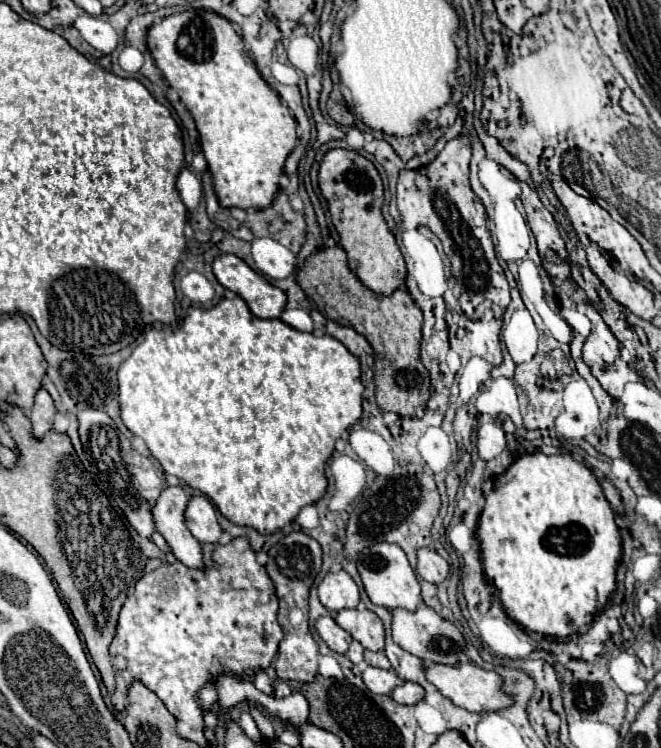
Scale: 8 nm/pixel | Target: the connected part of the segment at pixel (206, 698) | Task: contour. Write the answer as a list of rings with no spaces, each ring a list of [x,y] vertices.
[[[206,684],[202,690],[200,690],[200,706],[202,710],[214,710],[214,704],[216,704],[216,684]]]

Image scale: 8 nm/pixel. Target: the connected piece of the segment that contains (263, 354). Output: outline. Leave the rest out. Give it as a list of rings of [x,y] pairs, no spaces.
[[[240,296],[232,300],[220,300],[214,308],[208,310],[190,306],[186,314],[186,324],[174,334],[148,330],[144,342],[138,344],[130,354],[130,358],[120,364],[116,376],[118,376],[122,422],[134,436],[140,436],[146,442],[150,454],[160,462],[162,470],[166,474],[182,478],[190,488],[206,494],[212,500],[212,504],[216,504],[216,508],[222,512],[222,516],[226,516],[230,522],[238,526],[250,526],[260,534],[272,534],[280,530],[282,526],[290,524],[296,518],[300,508],[314,504],[318,498],[324,496],[326,492],[324,466],[334,452],[334,442],[342,436],[344,430],[356,424],[362,414],[364,386],[360,382],[360,362],[346,350],[346,346],[342,346],[342,342],[330,336],[314,336],[308,332],[298,332],[288,324],[284,324],[282,320],[260,320],[248,310],[246,302]]]

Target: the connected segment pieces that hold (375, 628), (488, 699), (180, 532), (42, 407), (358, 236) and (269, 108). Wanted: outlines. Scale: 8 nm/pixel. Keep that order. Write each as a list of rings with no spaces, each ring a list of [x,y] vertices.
[[[340,610],[334,616],[336,624],[358,640],[366,650],[384,650],[384,626],[370,610]]]
[[[458,662],[456,666],[432,664],[432,666],[426,666],[424,672],[426,672],[426,680],[434,684],[442,696],[450,698],[456,706],[468,712],[494,712],[510,706],[510,698],[504,692],[500,692],[502,678],[496,672],[482,670],[472,662]]]
[[[166,486],[156,504],[152,506],[152,518],[156,532],[164,536],[174,556],[188,568],[202,566],[202,548],[200,542],[184,526],[184,508],[188,496],[180,486]]]
[[[40,388],[36,392],[36,398],[34,398],[34,406],[30,410],[30,422],[32,422],[32,434],[36,438],[42,438],[50,428],[52,428],[52,422],[54,422],[54,414],[56,414],[56,408],[54,408],[54,402],[50,398],[50,394]]]
[[[330,150],[318,168],[318,188],[328,202],[328,210],[336,232],[340,236],[340,246],[348,256],[350,270],[360,278],[360,282],[376,294],[390,296],[406,278],[406,264],[402,252],[388,232],[382,218],[382,180],[378,170],[370,160],[354,150]]]
[[[194,8],[166,16],[162,22],[154,24],[148,30],[148,50],[156,66],[160,68],[164,80],[168,80],[170,88],[180,94],[180,100],[196,122],[196,128],[200,132],[200,146],[212,174],[214,192],[220,206],[238,206],[242,210],[248,210],[270,206],[278,192],[278,178],[282,176],[284,162],[294,150],[298,136],[294,116],[282,104],[278,94],[262,80],[258,68],[250,62],[242,44],[242,36],[234,28],[234,24],[216,14]]]

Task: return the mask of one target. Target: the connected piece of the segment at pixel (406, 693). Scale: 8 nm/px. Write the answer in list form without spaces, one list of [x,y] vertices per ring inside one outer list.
[[[404,682],[400,684],[394,692],[392,692],[392,700],[398,702],[398,704],[416,704],[420,702],[424,696],[424,690],[422,686],[418,686],[416,682]]]

